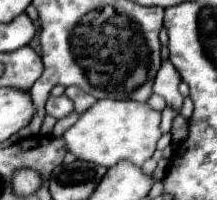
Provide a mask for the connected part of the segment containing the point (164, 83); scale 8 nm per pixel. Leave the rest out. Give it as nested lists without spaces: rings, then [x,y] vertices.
[[[162,60],[162,66],[158,70],[156,82],[154,82],[154,92],[166,98],[166,104],[172,106],[174,110],[182,108],[184,96],[178,92],[178,84],[182,82],[178,70],[170,64],[170,60]]]

